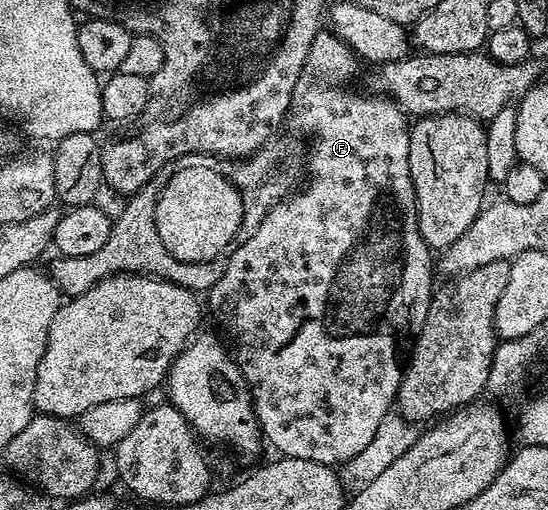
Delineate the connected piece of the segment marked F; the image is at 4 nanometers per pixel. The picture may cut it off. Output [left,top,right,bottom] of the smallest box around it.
[207,30,435,466]

